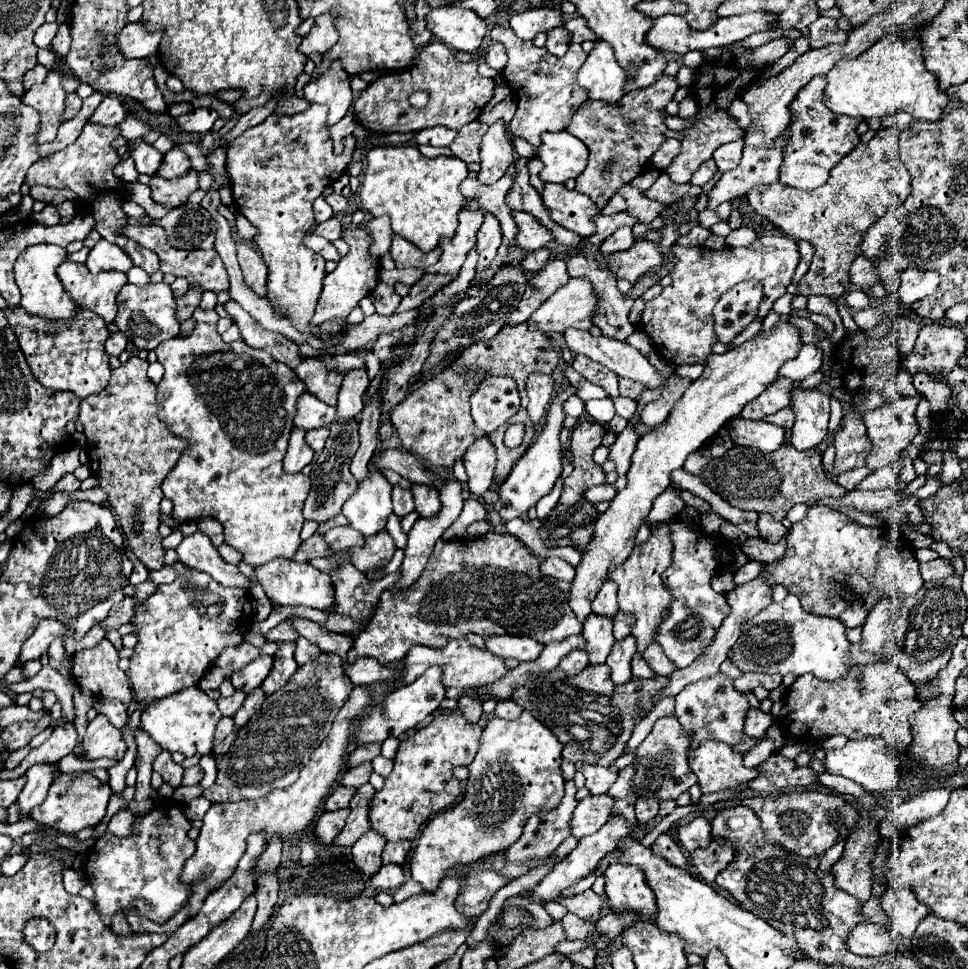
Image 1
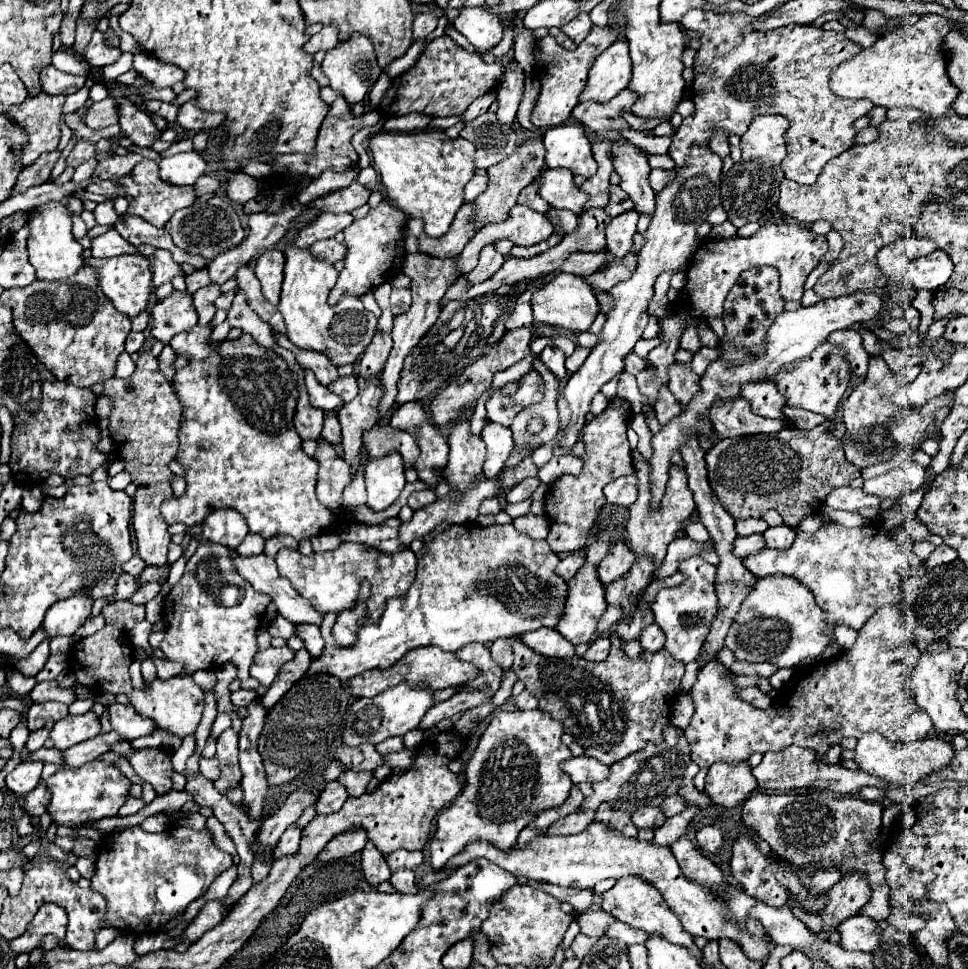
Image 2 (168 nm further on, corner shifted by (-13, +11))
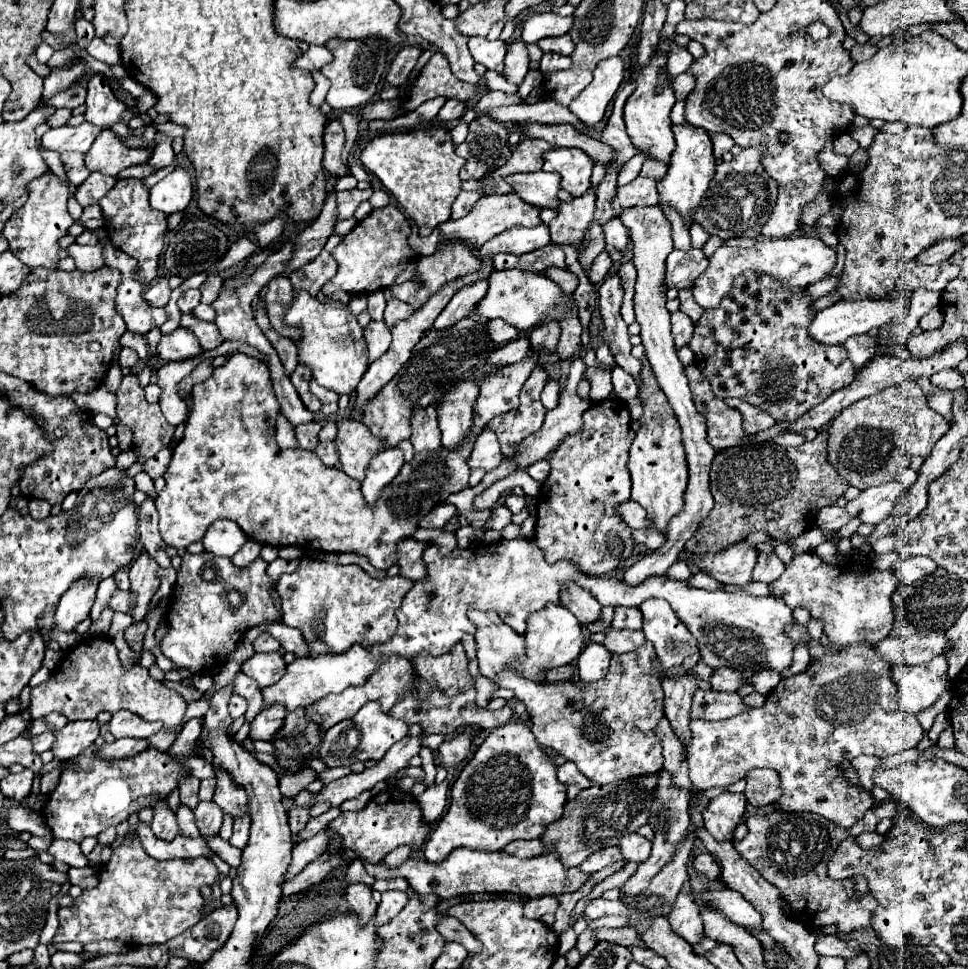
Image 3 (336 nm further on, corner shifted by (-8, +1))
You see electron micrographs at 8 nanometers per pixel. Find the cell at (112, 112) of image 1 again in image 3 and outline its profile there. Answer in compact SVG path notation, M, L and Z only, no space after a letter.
M85 121L85 123L77 125L77 127L63 125L63 127L57 127L57 129L49 129L43 135L41 141L43 141L45 149L57 151L57 153L65 153L65 151L87 153L99 133L101 133L99 127Z

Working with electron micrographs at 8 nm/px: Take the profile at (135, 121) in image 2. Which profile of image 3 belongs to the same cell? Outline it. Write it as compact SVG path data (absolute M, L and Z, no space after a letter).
M91 75L87 81L87 101L85 101L85 121L107 127L121 121L121 113L127 109L111 91L107 77Z

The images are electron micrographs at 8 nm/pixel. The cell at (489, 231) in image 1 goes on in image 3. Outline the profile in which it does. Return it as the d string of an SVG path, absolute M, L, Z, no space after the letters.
M487 279L461 289L449 303L447 307L439 313L439 317L435 319L435 329L447 329L453 327L459 319L471 315L473 307L485 297L487 293Z

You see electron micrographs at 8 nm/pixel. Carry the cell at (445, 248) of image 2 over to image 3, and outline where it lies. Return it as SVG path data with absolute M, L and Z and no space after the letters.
M505 193L505 195L489 195L489 197L481 197L475 205L475 209L463 217L463 219L449 219L445 223L441 223L441 239L461 239L467 241L469 245L481 247L485 241L489 241L493 235L499 235L511 227L535 227L541 223L539 219L539 207L531 207L529 203L523 203L523 199L519 199L519 195L515 193Z

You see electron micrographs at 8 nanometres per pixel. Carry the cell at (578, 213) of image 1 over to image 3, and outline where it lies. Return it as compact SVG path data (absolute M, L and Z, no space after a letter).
M515 173L507 177L507 183L513 191L527 203L535 207L551 207L557 211L559 207L559 173Z

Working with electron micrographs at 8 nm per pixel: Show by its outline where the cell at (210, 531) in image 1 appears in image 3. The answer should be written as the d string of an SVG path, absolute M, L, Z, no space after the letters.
M227 519L215 521L209 527L207 535L203 537L205 551L221 557L233 557L243 547L245 541L247 541L247 535L243 535L241 527Z

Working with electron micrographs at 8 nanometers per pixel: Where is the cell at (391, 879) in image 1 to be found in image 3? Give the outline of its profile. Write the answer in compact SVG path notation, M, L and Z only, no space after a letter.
M387 891L383 893L383 899L377 907L377 913L375 913L375 925L383 925L383 923L389 923L407 903L407 895L401 893L401 891Z

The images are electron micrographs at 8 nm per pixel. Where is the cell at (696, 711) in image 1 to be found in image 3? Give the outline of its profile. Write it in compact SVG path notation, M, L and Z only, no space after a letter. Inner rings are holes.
M793 623L787 627L787 635L795 645L805 643L809 647L811 661L805 671L781 679L779 685L767 693L765 705L759 709L747 709L725 721L691 721L691 745L687 751L689 763L689 779L697 791L709 787L727 787L735 781L743 779L747 771L755 767L769 767L779 773L783 795L775 801L775 809L791 811L791 813L817 813L839 827L851 827L863 817L871 805L875 805L871 791L849 785L845 775L841 773L841 763L851 761L851 753L887 757L907 749L913 749L923 739L923 727L913 715L907 715L897 703L897 687L891 677L891 665L883 661L873 645L853 645L841 651L829 651L819 641L811 639L803 625ZM843 749L849 751L847 759L843 759Z

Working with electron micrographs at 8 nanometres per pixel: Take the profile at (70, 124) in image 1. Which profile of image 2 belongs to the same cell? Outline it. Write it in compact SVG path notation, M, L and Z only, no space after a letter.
M54 149L52 153L44 153L44 157L38 157L32 165L24 167L18 175L18 181L16 181L16 187L14 187L14 193L22 193L26 191L28 187L32 185L40 185L44 181L48 181L50 177L50 171L54 167L54 163L60 159L62 151Z

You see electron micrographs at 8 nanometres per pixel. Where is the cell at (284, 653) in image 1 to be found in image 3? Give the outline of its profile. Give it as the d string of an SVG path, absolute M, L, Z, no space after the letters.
M273 705L261 711L253 721L251 721L251 733L249 737L253 741L271 741L275 739L275 733L279 727L283 727L283 717L287 715L287 709L283 705Z

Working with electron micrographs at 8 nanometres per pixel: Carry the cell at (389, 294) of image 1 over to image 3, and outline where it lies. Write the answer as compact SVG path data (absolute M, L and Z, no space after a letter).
M391 299L387 301L387 307L385 307L385 325L391 329L395 325L395 321L399 319L407 319L411 315L411 307L407 307L407 303L399 301L399 299Z

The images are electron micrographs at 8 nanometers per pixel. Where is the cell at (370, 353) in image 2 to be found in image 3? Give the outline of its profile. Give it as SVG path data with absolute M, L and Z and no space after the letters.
M371 321L365 327L365 341L369 345L369 359L379 359L391 345L391 331L383 321Z

